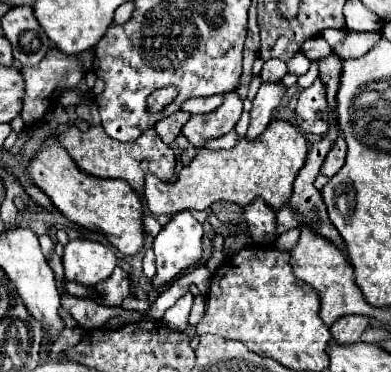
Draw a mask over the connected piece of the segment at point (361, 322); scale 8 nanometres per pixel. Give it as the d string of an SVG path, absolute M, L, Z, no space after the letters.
M345 315L339 317L333 325L331 325L331 335L337 343L357 343L361 333L367 329L369 325L369 317L365 315Z

